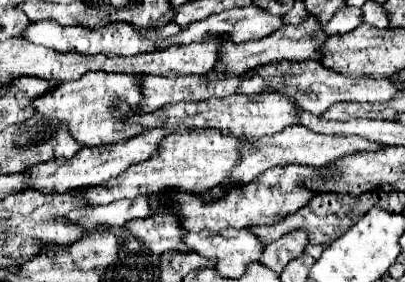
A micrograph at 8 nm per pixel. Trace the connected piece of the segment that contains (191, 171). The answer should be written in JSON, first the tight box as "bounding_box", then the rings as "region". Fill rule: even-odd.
{"bounding_box":[80,131,242,205],"region":[[[188,131],[184,135],[172,133],[166,135],[160,141],[158,153],[150,157],[144,163],[128,167],[122,175],[108,179],[106,183],[100,183],[96,187],[88,187],[88,191],[80,191],[80,195],[86,199],[88,205],[108,205],[118,199],[134,199],[136,195],[148,195],[148,193],[160,193],[168,187],[176,187],[180,191],[192,191],[202,193],[218,183],[222,183],[232,171],[232,167],[240,159],[240,145],[242,139],[232,139],[220,135],[220,131]]]}

